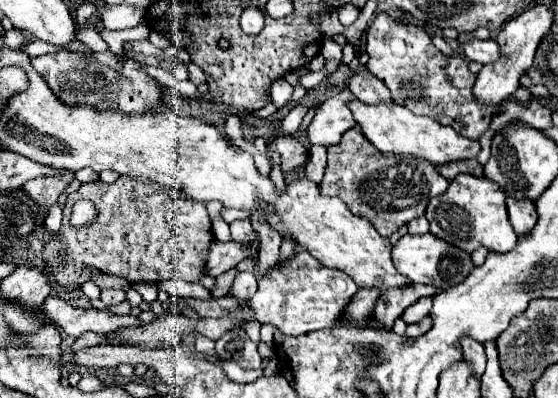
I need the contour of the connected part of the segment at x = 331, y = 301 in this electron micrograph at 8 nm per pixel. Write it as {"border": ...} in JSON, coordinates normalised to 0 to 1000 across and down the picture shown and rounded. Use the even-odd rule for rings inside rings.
{"border":[[[534,631],[505,676],[487,676],[480,696],[462,696],[462,731],[444,766],[459,781],[455,791],[444,776],[430,776],[427,802],[444,812],[459,796],[466,812],[487,812],[513,842],[541,842],[566,827],[595,827],[613,812],[620,771],[634,751],[645,721],[631,706],[627,691],[606,676],[588,676],[573,666],[552,631]]]}

